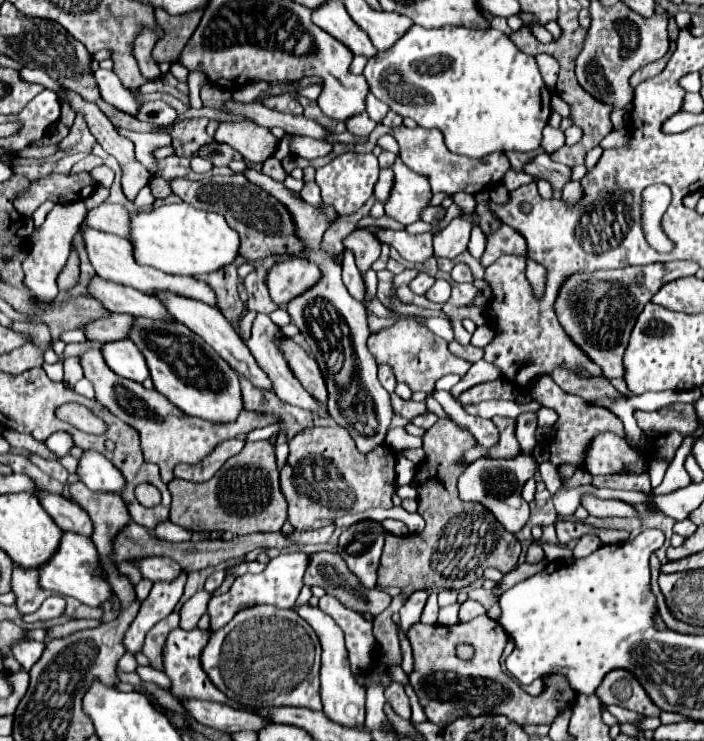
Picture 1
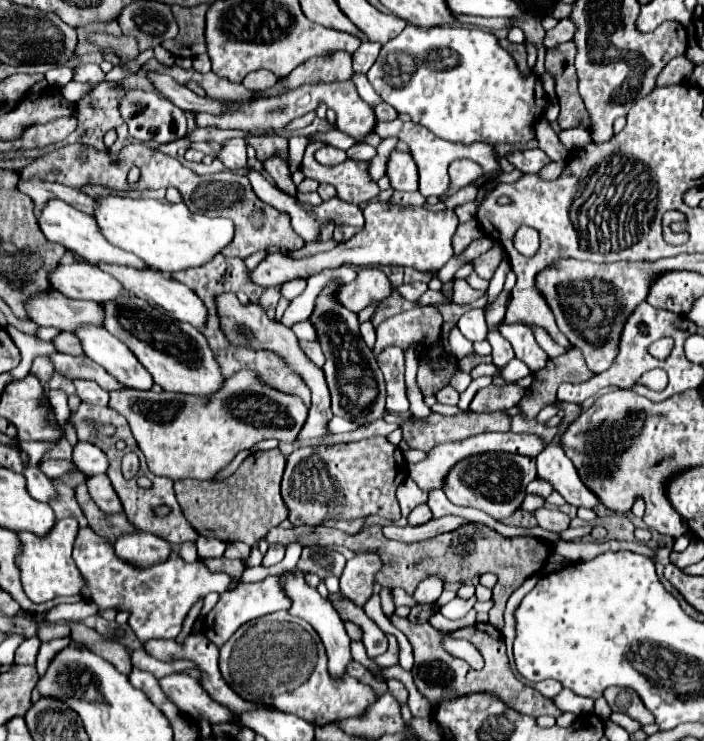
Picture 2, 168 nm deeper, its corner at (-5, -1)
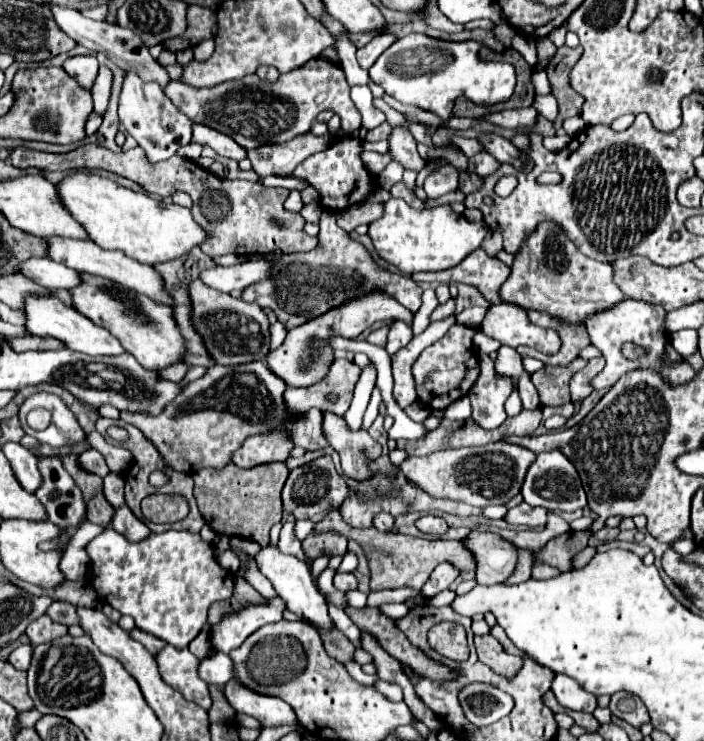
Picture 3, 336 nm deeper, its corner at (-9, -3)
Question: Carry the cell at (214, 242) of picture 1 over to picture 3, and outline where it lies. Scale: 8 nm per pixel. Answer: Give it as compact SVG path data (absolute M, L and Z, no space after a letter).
M76 171L68 175L58 187L62 205L72 213L76 221L84 225L90 239L102 249L124 251L128 257L158 265L170 259L178 259L192 251L192 247L202 245L210 239L210 233L202 229L194 219L190 209L176 203L162 203L144 193L130 191L106 177L92 175L90 171Z

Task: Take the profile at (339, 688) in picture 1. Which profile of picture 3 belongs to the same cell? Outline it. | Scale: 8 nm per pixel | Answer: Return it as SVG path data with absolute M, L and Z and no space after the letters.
M262 547L262 551L256 555L258 561L258 569L272 581L276 593L286 601L286 609L292 611L294 615L306 619L308 623L316 625L316 627L336 627L332 617L328 615L328 601L326 597L320 593L320 589L314 585L308 565L304 561L300 561L298 557L292 555L282 555L278 551L278 547Z

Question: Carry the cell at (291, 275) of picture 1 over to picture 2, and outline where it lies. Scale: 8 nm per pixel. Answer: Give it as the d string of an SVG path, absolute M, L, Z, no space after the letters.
M374 201L364 207L366 225L360 233L356 233L350 241L339 244L326 253L318 253L306 259L290 259L284 253L266 255L252 271L252 283L260 287L272 287L296 277L310 277L322 269L334 269L343 264L356 266L398 265L412 267L416 271L438 271L442 269L454 255L452 251L452 235L458 227L458 217L452 209L434 213L422 207L398 207L390 201Z

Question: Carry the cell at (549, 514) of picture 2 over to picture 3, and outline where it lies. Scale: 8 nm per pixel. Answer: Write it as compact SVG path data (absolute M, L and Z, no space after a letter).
M520 503L514 509L508 509L506 521L510 525L522 527L544 527L546 525L546 509L544 507L530 507L528 503Z

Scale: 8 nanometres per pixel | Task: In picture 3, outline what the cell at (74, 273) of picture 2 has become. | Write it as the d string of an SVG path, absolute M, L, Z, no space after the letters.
M34 257L22 263L22 275L30 277L34 283L46 289L74 289L82 281L80 273L62 265L54 263L50 257Z

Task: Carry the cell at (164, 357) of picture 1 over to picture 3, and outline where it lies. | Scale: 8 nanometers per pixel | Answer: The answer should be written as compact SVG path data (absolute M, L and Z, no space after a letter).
M82 273L82 281L84 283L80 287L70 289L74 307L96 325L108 329L122 343L122 347L138 359L138 363L150 369L166 369L170 365L184 363L186 345L170 307L158 305L146 295L126 289L110 279Z

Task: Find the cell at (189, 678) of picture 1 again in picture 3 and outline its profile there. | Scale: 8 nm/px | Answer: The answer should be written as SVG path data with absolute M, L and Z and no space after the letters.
M132 629L130 635L132 635L134 641L142 643L152 655L158 655L158 651L162 651L162 647L166 647L166 643L162 643L162 639L154 637L154 635L150 635L150 633L144 633L144 631L140 631L140 629Z

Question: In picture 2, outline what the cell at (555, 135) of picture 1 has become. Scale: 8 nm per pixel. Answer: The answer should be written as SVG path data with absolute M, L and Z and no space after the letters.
M540 117L536 123L536 141L538 149L544 151L550 157L550 161L566 161L568 149L560 143L558 135L552 131L552 127L544 117Z

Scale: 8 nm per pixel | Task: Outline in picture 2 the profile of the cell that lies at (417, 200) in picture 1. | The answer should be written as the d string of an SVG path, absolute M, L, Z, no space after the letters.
M394 149L388 159L388 171L390 183L398 191L416 191L418 189L418 169L410 153Z

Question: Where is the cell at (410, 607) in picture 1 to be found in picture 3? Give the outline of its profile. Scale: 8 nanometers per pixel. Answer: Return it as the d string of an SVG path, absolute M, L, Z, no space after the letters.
M440 563L440 565L432 571L432 575L430 575L430 579L426 581L426 585L422 587L422 595L424 595L426 599L438 595L440 591L448 589L450 583L454 583L454 579L456 579L458 575L460 575L460 571L458 571L456 567L452 567L450 563Z

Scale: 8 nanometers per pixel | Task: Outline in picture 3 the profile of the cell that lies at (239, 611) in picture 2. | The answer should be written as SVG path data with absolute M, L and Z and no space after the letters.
M280 597L266 599L262 605L244 605L238 615L226 615L218 627L212 627L210 631L210 643L212 649L228 653L244 643L248 635L252 635L256 629L260 629L266 623L274 623L282 619L282 611L286 609L286 603Z

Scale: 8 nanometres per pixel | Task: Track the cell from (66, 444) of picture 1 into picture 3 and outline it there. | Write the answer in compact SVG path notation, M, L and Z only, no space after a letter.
M6 441L2 445L2 453L10 461L18 483L28 493L34 493L42 485L42 475L38 475L38 457L14 441Z

